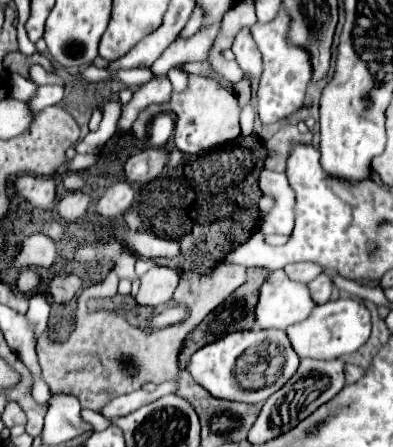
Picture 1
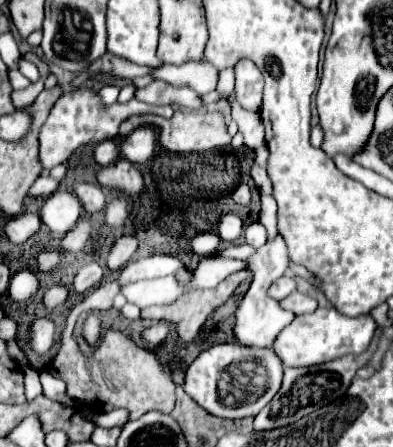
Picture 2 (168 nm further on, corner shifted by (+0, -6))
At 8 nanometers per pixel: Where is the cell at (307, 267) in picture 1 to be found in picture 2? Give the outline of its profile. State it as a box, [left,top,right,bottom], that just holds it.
[268,277,296,301]

